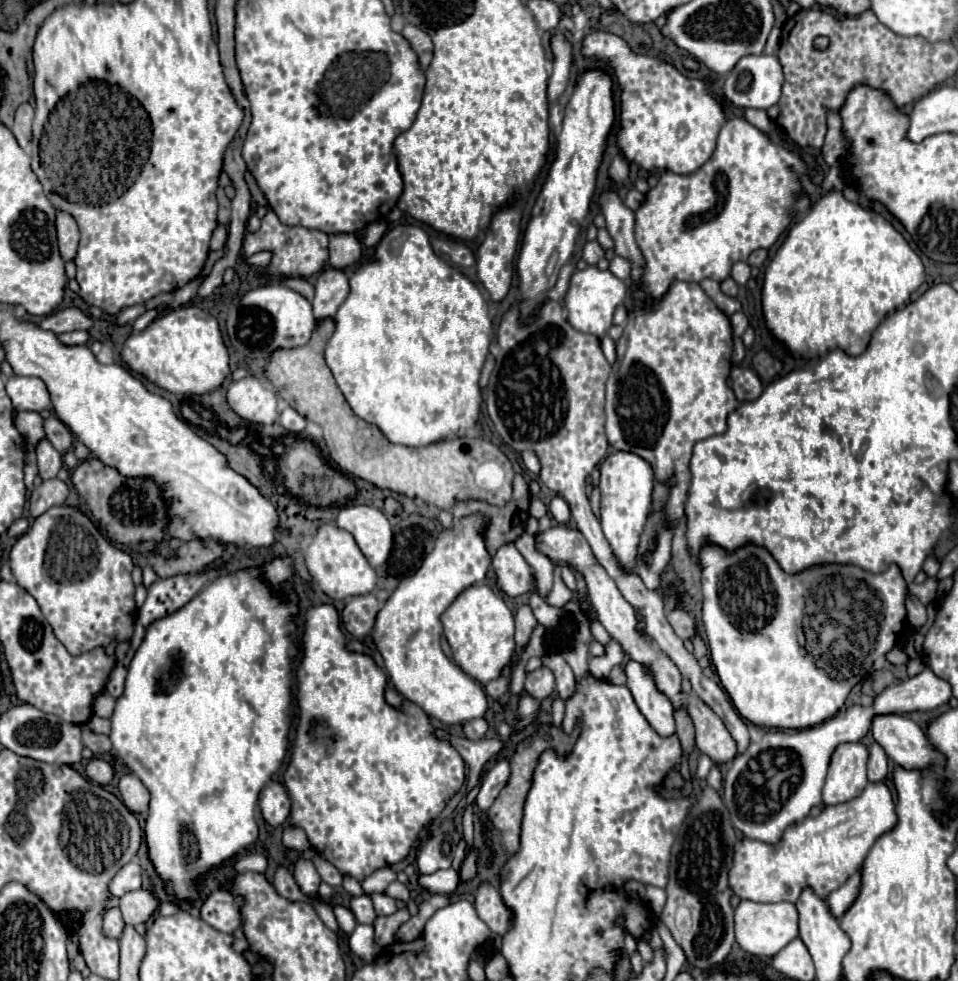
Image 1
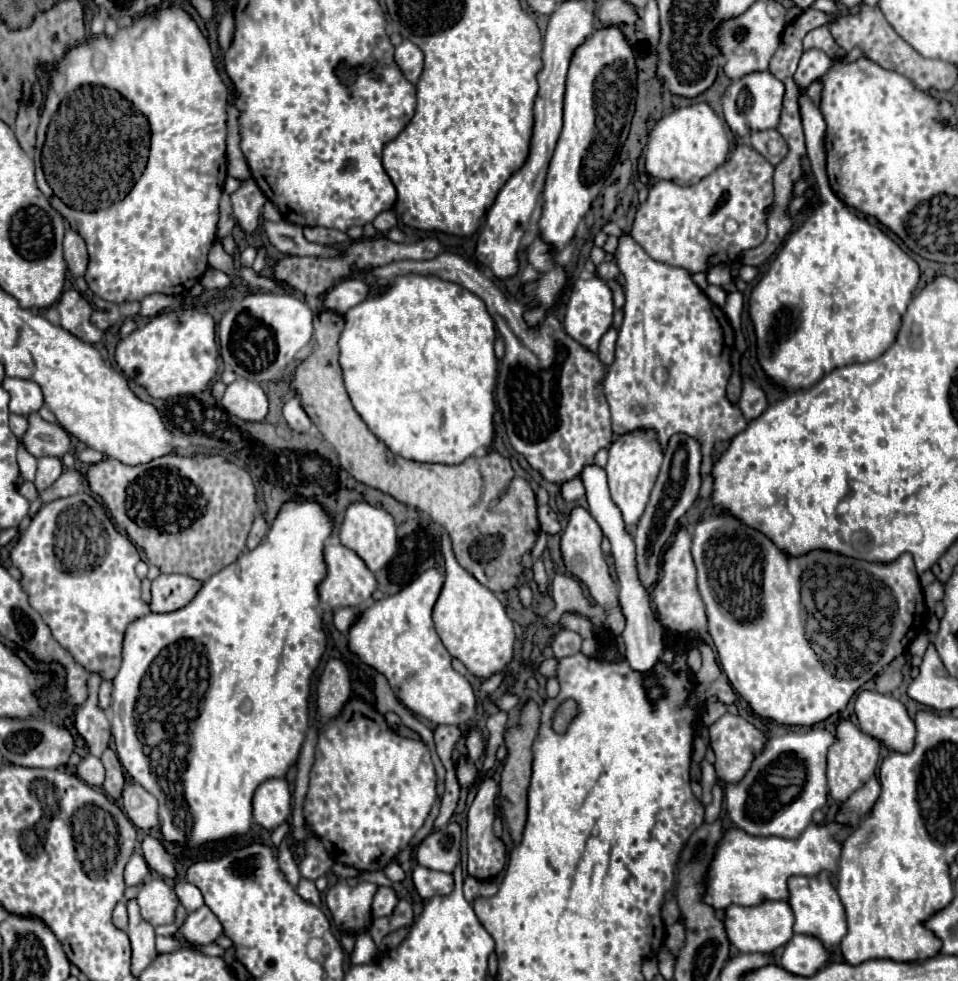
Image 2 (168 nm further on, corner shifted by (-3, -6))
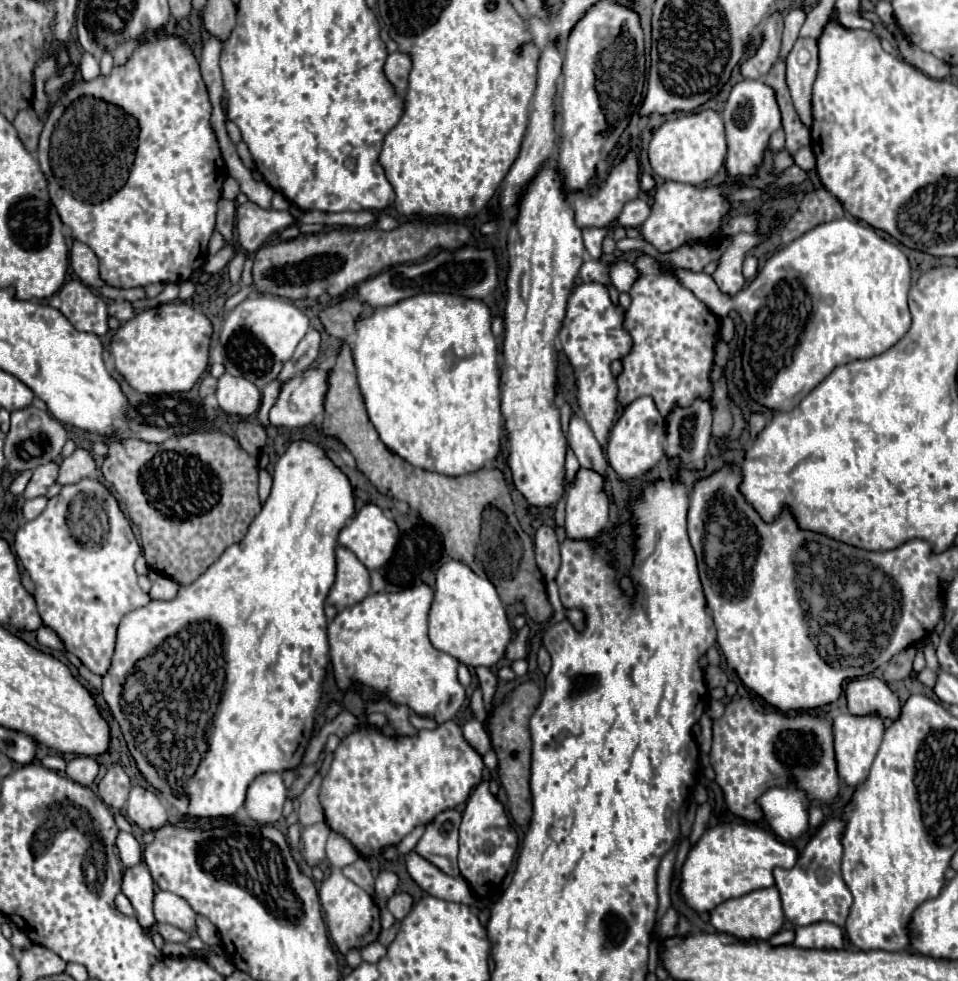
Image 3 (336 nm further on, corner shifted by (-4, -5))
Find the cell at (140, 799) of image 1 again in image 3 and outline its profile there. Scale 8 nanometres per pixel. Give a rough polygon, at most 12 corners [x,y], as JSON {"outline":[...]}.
{"outline":[[132,787],[126,817],[142,831],[156,831],[168,819],[152,791]]}

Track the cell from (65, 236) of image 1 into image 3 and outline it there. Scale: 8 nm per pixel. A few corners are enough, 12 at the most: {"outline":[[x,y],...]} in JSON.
{"outline":[[74,241],[70,265],[90,287],[100,287],[98,257]]}

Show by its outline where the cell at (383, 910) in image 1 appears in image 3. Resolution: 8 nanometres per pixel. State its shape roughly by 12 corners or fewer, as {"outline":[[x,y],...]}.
{"outline":[[392,871],[376,877],[374,899],[380,909],[396,893],[398,877]]}

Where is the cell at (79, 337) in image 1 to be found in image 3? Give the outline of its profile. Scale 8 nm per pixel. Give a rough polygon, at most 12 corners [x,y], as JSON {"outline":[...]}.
{"outline":[[82,281],[47,303],[78,331],[108,331],[106,303]]}

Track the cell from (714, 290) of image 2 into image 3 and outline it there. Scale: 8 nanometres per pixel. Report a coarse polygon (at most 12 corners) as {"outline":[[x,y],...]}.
{"outline":[[738,233],[712,279],[724,295],[742,291],[742,261],[768,233]]}

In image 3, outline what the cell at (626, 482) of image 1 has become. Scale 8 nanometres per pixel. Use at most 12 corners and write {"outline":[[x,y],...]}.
{"outline":[[650,397],[624,409],[606,457],[622,483],[658,465],[664,417]]}

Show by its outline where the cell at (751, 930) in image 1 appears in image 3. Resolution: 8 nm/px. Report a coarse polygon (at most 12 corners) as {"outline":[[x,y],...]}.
{"outline":[[776,887],[710,913],[718,933],[768,941],[784,925]]}

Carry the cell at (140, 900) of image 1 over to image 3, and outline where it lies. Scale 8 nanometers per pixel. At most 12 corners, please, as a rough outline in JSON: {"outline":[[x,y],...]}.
{"outline":[[158,889],[154,917],[178,929],[196,929],[194,909]]}

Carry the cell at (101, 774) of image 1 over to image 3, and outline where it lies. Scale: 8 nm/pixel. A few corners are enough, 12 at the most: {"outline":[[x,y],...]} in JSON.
{"outline":[[78,755],[68,763],[66,775],[84,787],[94,787],[98,761]]}

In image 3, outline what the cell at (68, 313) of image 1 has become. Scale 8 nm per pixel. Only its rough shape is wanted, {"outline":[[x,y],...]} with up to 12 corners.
{"outline":[[128,301],[108,305],[108,315],[126,323],[134,317]]}

